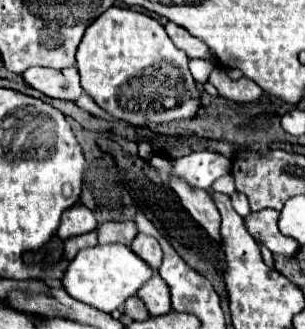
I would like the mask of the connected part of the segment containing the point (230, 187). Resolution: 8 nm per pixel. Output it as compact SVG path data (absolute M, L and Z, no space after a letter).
M226 175L224 179L218 179L218 181L212 185L212 189L224 191L226 195L232 195L232 193L236 191L236 187L234 187L234 177L232 177L232 175Z

